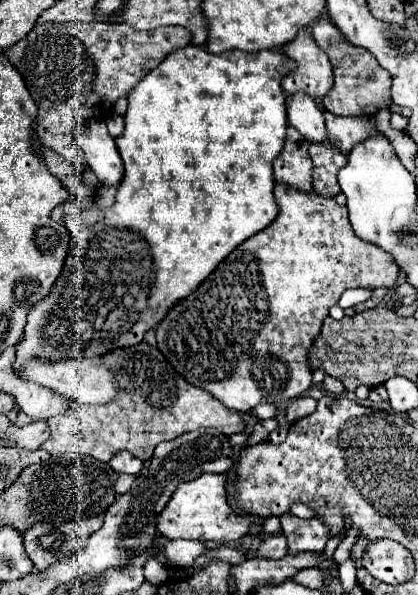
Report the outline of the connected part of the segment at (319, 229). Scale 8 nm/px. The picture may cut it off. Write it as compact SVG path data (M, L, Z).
M275 185L275 201L279 205L279 213L273 219L273 223L269 227L265 227L263 231L259 231L257 235L249 237L247 241L243 241L235 251L231 251L219 265L217 269L185 299L181 299L179 303L175 303L169 313L165 315L165 319L157 325L157 347L159 351L165 355L165 359L175 367L175 371L179 375L185 377L187 383L205 389L207 393L211 393L217 401L221 401L225 407L237 411L237 413L249 413L255 405L259 403L287 403L295 397L299 397L301 393L305 393L311 383L313 383L313 375L309 371L307 365L307 355L309 355L309 347L313 345L313 339L317 339L317 335L321 333L321 323L325 321L325 317L329 315L329 309L333 305L337 305L339 297L343 291L347 289L355 289L355 287L363 287L363 289L377 289L377 287L393 287L395 279L399 275L397 265L389 259L389 255L381 249L375 247L373 243L365 243L363 239L359 239L347 219L347 207L337 205L335 199L323 199L317 193L301 193L293 187L285 187L285 185Z

